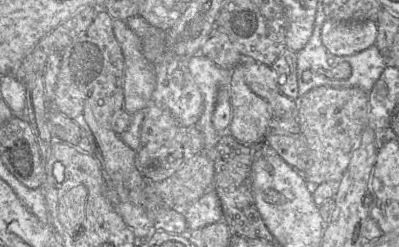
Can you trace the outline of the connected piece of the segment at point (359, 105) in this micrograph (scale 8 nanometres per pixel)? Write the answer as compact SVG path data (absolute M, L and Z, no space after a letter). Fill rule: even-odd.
M320 86L311 89L296 100L300 135L305 139L311 154L311 166L301 174L311 186L325 182L336 185L349 165L352 151L359 142L364 129L368 126L368 93L358 87Z

